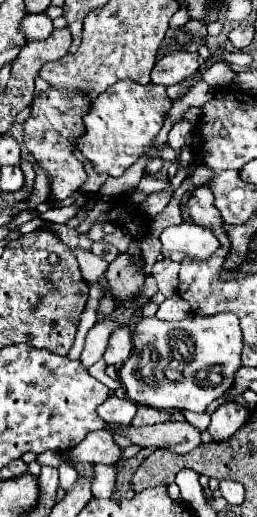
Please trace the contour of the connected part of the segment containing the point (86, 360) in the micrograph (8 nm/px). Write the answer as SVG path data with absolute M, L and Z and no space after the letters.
M102 319L86 333L86 343L84 343L84 349L82 349L82 355L80 355L80 361L86 369L92 367L104 355L106 341L112 335L112 331L118 329L118 327L120 327L118 323Z

